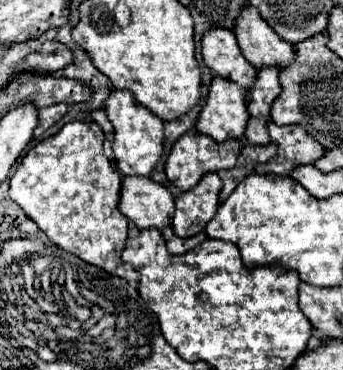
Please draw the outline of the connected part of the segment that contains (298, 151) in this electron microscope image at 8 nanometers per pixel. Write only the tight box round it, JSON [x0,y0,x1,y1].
[256,121,324,175]

